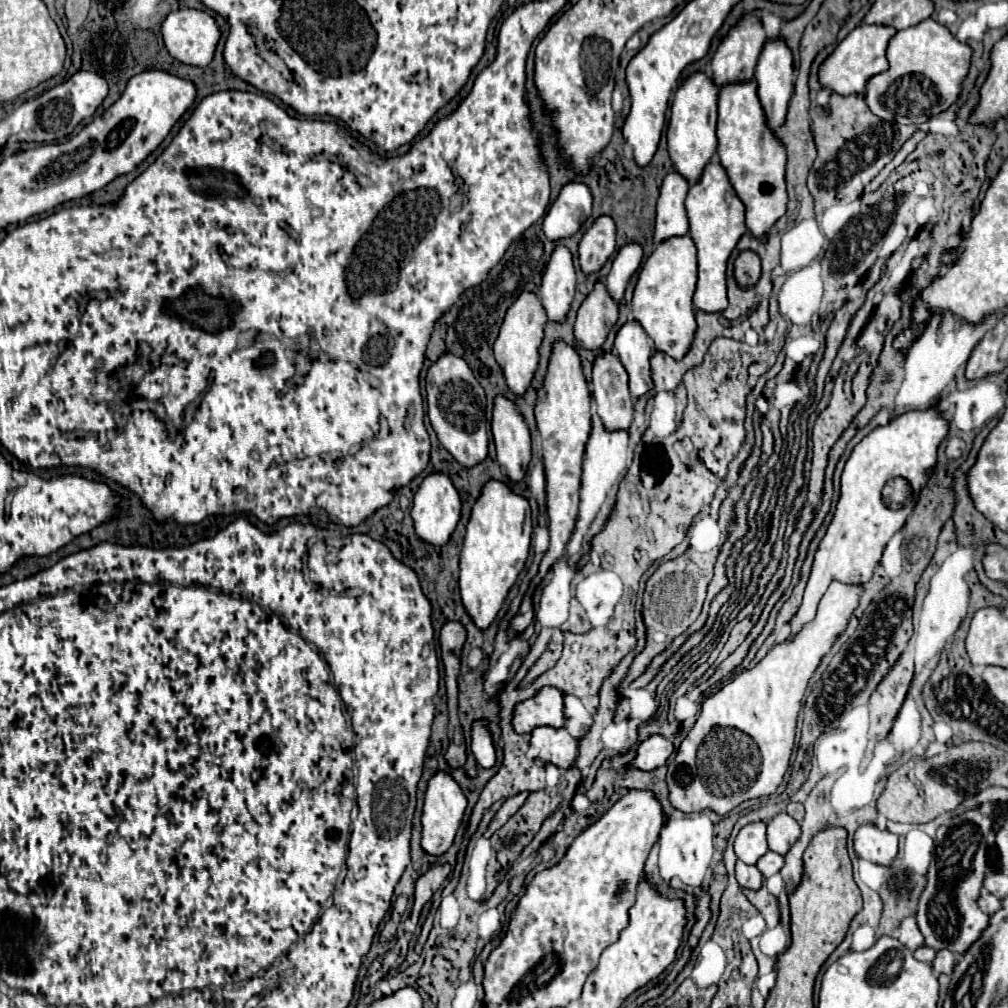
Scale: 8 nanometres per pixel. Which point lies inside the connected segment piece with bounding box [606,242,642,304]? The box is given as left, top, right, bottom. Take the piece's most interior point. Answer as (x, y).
(627, 261)

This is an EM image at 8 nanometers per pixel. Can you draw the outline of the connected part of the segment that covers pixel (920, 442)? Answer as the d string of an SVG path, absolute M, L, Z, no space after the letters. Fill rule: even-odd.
M930 406L926 410L904 412L892 418L888 424L876 426L854 446L842 472L842 494L836 514L818 546L802 606L790 622L792 634L796 634L804 622L810 622L816 616L816 606L832 580L866 584L872 578L888 540L904 526L908 514L912 512L912 506L902 510L886 508L882 504L884 484L896 476L902 476L912 484L916 494L916 490L928 482L930 472L936 466L936 450L946 438L948 428L950 422L940 416L938 406Z

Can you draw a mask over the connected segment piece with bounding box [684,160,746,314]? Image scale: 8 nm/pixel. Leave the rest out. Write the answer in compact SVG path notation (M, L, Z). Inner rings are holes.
M712 160L708 164L708 170L704 170L704 178L696 186L690 186L684 206L690 222L688 234L696 244L698 256L698 282L694 292L694 306L702 312L716 314L728 308L726 262L730 258L730 252L736 248L738 240L746 234L744 204L740 202L740 198L736 198L736 192L732 190L720 162Z

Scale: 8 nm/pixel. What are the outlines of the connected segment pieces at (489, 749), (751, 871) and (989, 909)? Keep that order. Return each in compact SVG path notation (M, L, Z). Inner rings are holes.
M474 720L472 722L470 750L482 768L492 768L496 764L496 750L494 750L492 736L488 732L488 720Z
M740 860L736 862L736 878L742 888L750 888L750 890L760 890L762 882L764 882L764 876L760 874L760 870L756 866L748 866Z
M986 892L986 894L980 896L978 906L980 906L980 910L984 910L986 914L994 914L994 912L998 912L998 910L1002 908L1002 902L1000 902L996 896L992 896L992 894Z

